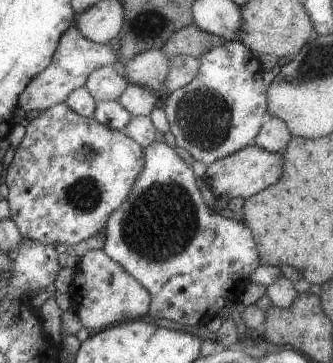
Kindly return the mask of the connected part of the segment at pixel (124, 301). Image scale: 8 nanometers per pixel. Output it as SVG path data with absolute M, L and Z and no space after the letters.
M103 249L87 251L80 258L71 285L72 306L81 324L91 332L106 329L120 321L144 319L151 310L151 292Z

